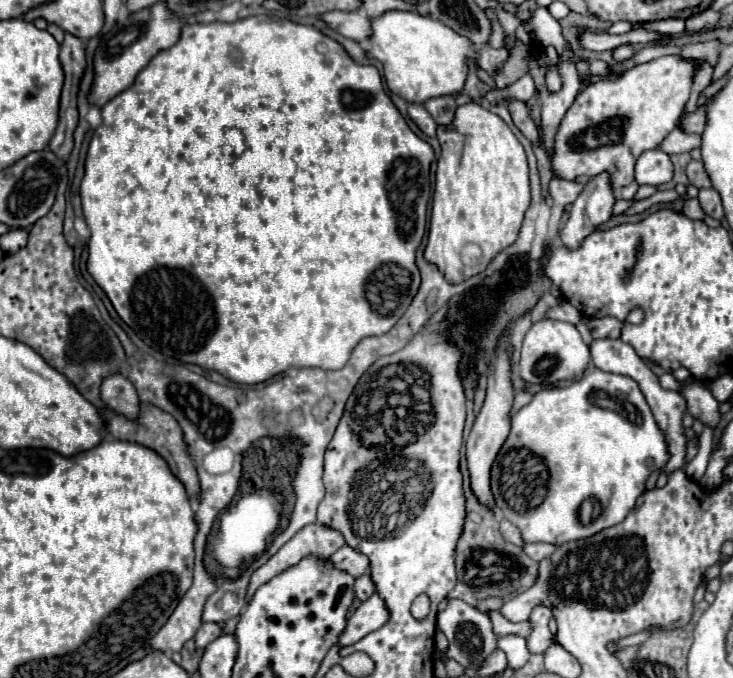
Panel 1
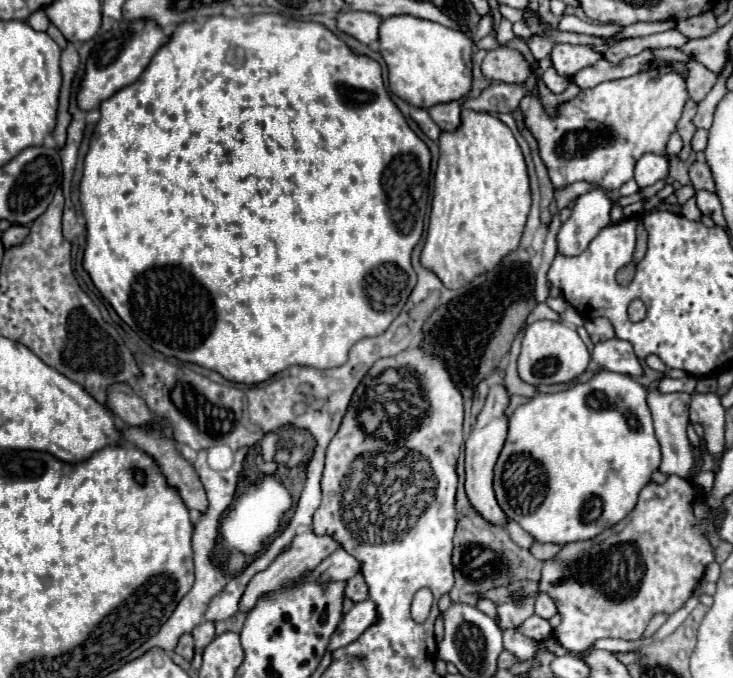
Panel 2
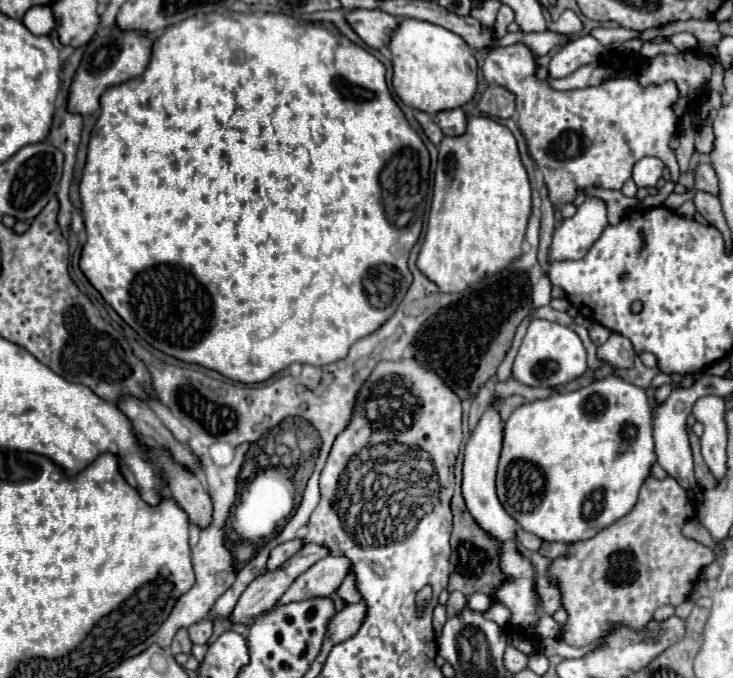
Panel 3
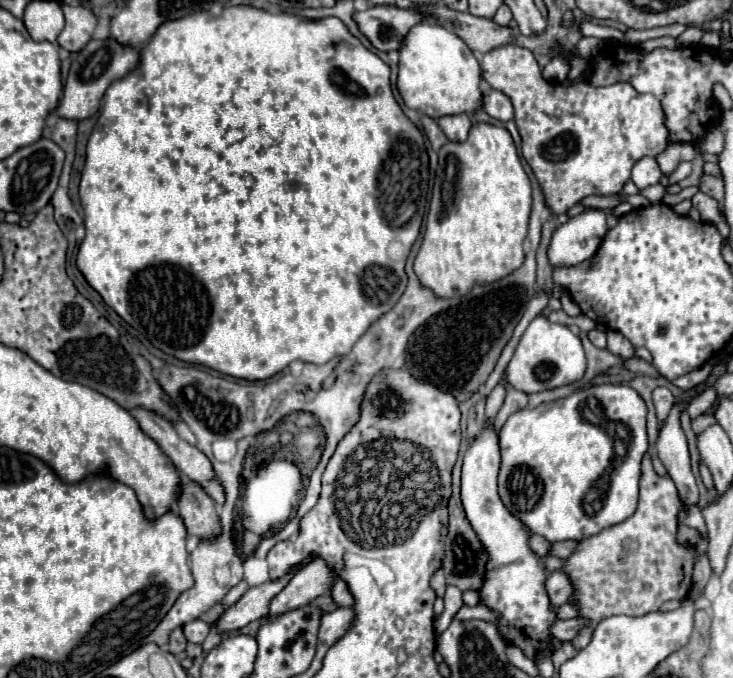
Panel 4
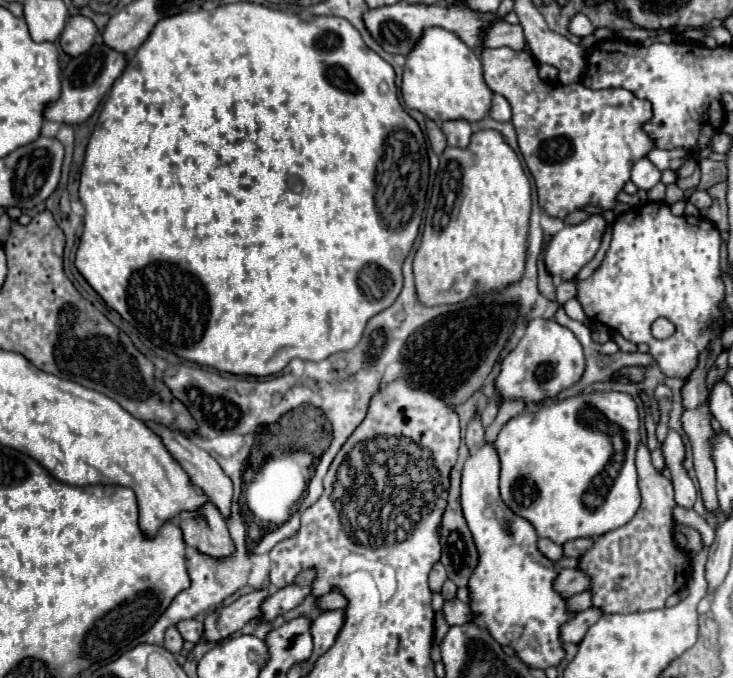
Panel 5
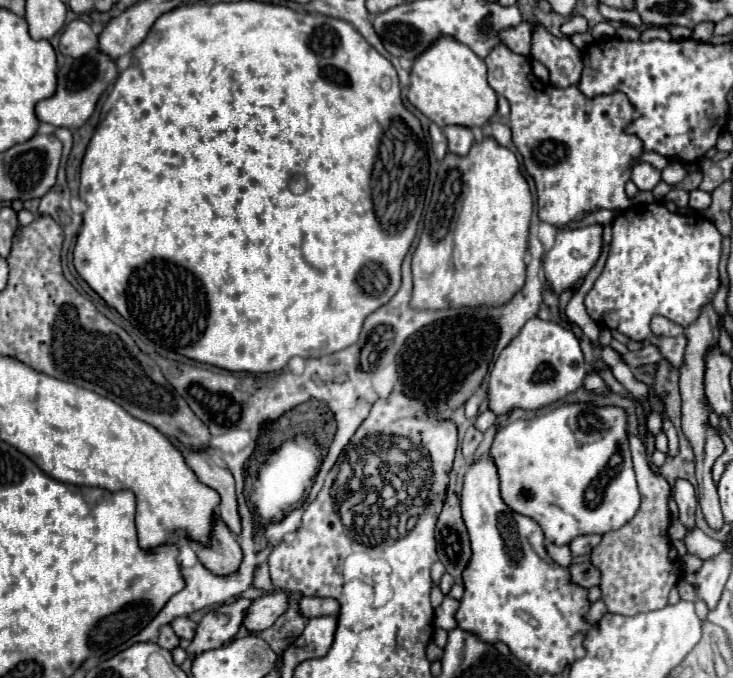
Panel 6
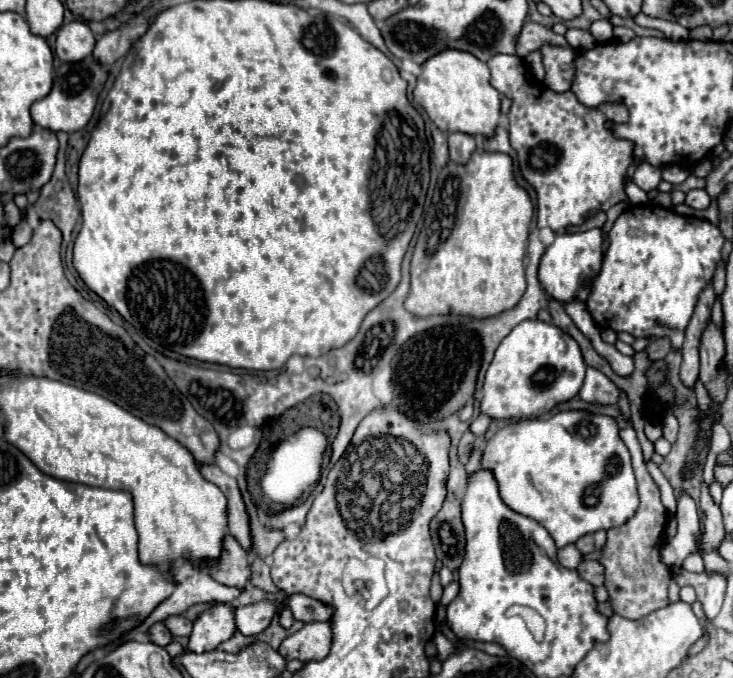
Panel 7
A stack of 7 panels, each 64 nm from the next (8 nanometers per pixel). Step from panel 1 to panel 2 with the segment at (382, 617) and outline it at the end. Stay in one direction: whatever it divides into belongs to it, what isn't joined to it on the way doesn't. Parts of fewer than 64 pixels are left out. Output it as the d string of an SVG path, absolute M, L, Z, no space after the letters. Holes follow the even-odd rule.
M364 600L354 604L340 620L336 632L332 634L330 642L328 642L328 652L334 652L336 648L342 648L346 644L350 644L352 640L356 640L364 628L368 628L370 624L376 622L376 606L372 604L372 600Z

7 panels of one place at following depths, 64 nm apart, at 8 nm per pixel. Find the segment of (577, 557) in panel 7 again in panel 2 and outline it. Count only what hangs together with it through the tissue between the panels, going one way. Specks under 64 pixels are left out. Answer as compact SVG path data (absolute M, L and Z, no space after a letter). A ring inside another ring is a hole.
M510 520L510 522L506 524L506 530L508 530L510 538L512 538L518 546L522 546L522 548L532 548L532 544L536 542L536 540L534 540L526 530L522 530L520 524L516 524L514 520Z

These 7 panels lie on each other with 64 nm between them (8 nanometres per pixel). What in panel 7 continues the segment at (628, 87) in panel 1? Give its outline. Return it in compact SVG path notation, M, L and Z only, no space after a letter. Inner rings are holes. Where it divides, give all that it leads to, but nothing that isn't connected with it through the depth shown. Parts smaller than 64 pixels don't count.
M494 56L488 60L488 68L492 72L492 86L500 94L512 98L512 108L508 112L510 144L518 154L522 178L538 194L538 228L562 232L626 200L624 178L632 164L632 144L616 140L604 128L608 120L628 120L628 110L624 106L606 104L592 110L584 108L570 90L556 94L542 82L528 82L532 76L526 62L518 56Z

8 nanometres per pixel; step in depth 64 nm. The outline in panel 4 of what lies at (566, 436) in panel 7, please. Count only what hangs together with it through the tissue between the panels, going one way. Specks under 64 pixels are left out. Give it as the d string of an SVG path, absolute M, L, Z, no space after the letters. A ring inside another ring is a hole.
M602 384L602 386L590 386L590 388L584 388L580 392L574 392L566 398L560 398L560 400L554 400L554 402L544 402L540 404L538 408L524 408L524 410L518 410L516 414L512 414L506 424L502 426L500 434L498 434L498 440L500 440L500 454L501 463L498 474L498 493L504 506L516 516L520 518L528 530L532 534L540 534L544 536L546 540L550 542L562 542L562 540L584 540L584 538L590 538L594 534L600 534L604 528L610 528L610 526L616 526L620 522L624 522L626 518L630 518L634 512L636 512L636 506L638 506L638 480L640 480L640 460L642 460L642 454L648 450L648 440L646 440L646 404L644 400L638 396L636 390L628 388L628 386L614 386L614 384ZM608 422L620 422L620 426L624 426L624 446L626 446L626 454L624 456L618 456L614 452L614 440L608 436ZM514 470L516 470L516 506L514 506L514 500L512 500L512 492L510 492L510 480L514 476Z

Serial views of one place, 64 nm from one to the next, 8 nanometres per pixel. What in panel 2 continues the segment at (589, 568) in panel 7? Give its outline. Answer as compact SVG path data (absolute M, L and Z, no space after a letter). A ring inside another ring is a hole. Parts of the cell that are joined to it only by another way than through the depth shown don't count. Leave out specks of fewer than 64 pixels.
M538 592L538 594L534 594L534 598L536 598L536 614L538 616L552 618L556 614L556 604L554 604L554 600L552 600L550 594Z

